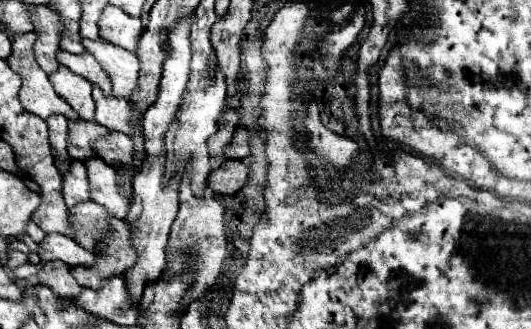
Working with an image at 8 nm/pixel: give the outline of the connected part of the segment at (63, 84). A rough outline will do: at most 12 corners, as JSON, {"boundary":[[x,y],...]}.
{"boundary":[[67,67],[49,75],[81,119],[95,119],[91,83]]}

